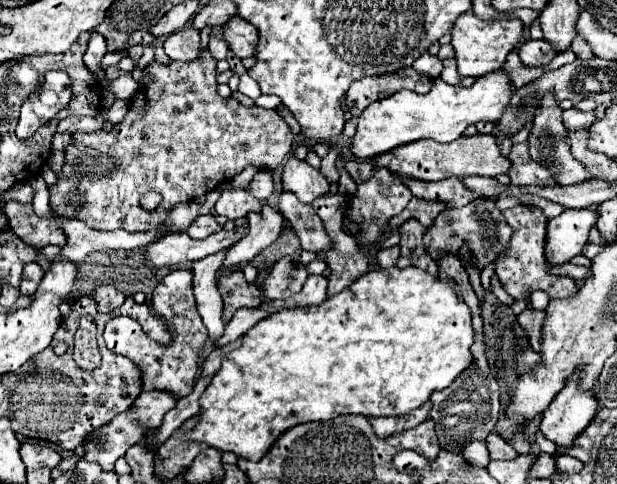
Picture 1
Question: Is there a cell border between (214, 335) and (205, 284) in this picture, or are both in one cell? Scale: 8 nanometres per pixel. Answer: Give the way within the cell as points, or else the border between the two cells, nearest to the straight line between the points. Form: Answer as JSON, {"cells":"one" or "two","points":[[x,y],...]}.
{"cells":"one","points":[[210,310]]}

